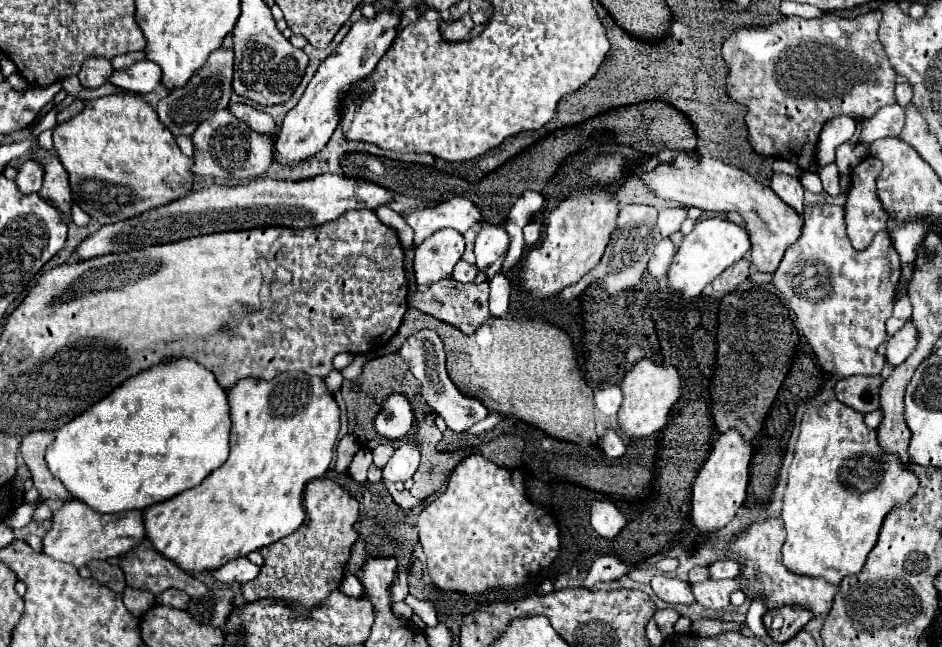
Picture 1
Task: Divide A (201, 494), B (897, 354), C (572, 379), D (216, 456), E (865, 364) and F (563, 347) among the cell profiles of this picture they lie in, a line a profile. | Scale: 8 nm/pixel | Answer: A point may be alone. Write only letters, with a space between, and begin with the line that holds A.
A
B
C F
D
E

